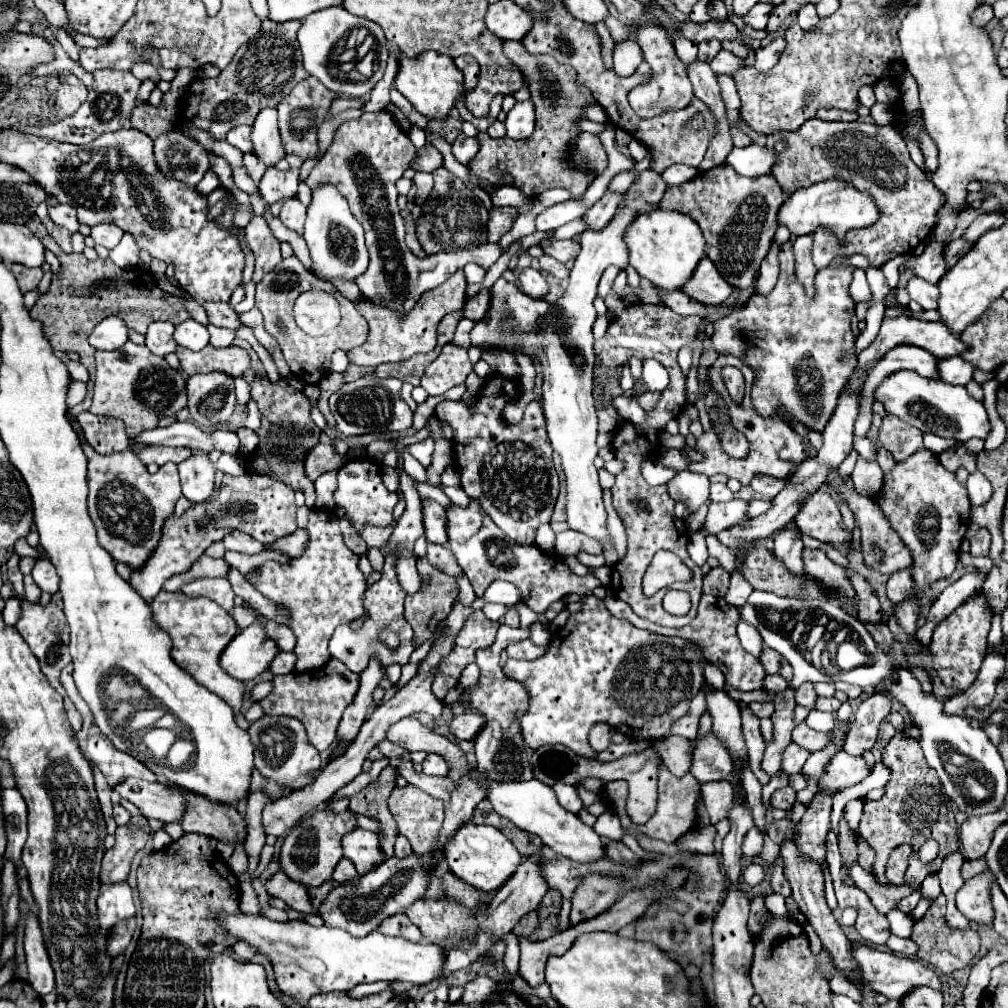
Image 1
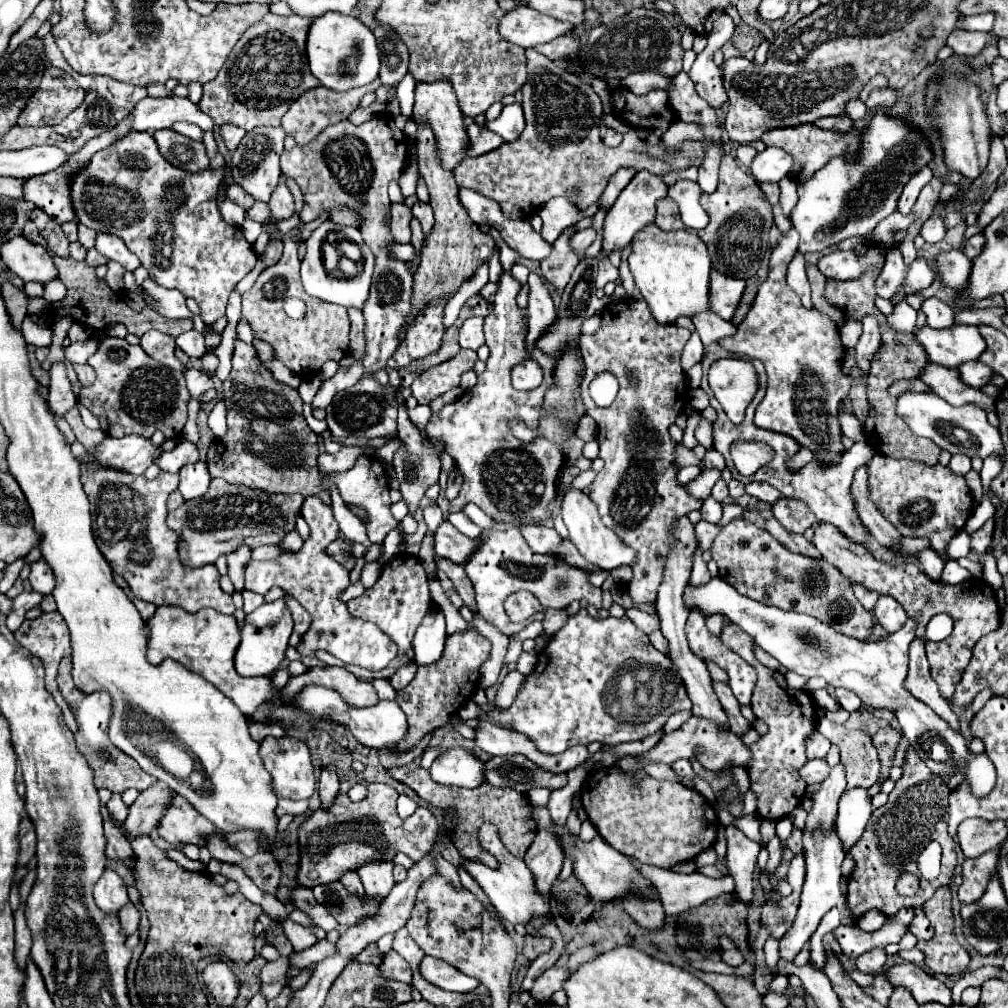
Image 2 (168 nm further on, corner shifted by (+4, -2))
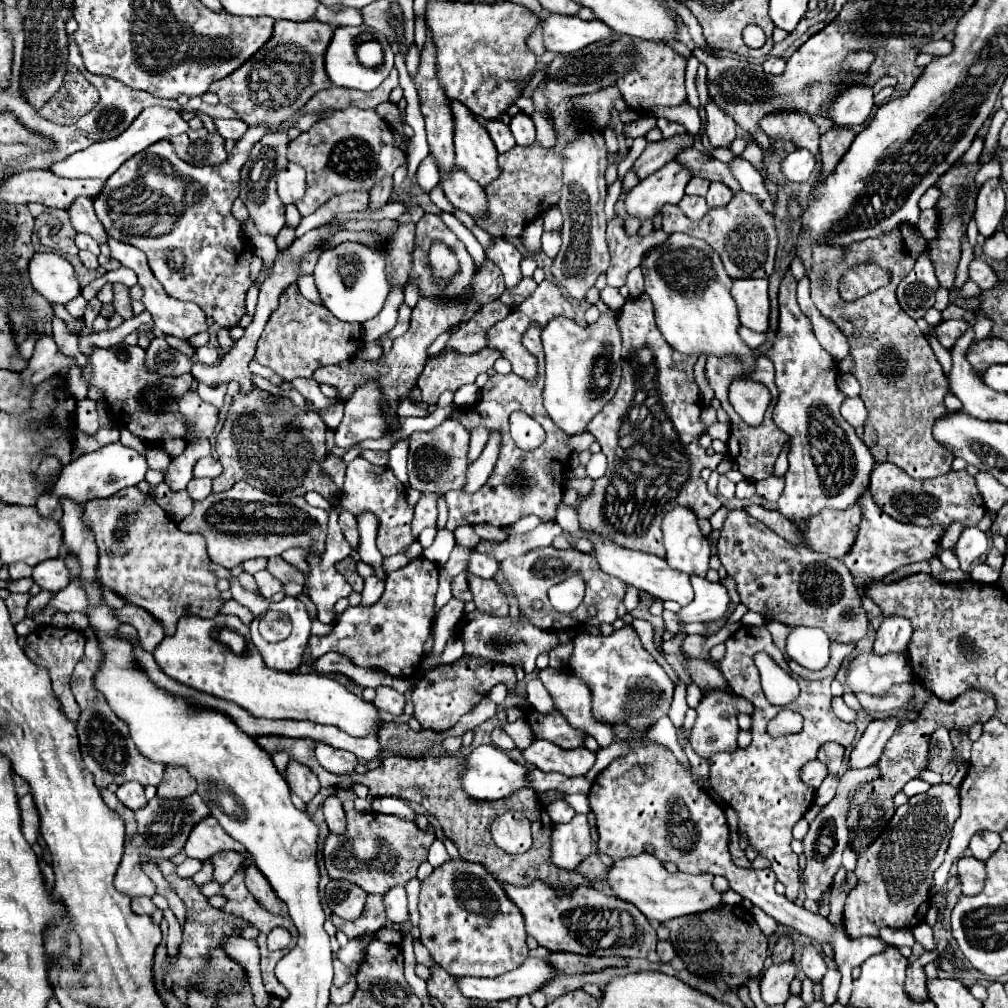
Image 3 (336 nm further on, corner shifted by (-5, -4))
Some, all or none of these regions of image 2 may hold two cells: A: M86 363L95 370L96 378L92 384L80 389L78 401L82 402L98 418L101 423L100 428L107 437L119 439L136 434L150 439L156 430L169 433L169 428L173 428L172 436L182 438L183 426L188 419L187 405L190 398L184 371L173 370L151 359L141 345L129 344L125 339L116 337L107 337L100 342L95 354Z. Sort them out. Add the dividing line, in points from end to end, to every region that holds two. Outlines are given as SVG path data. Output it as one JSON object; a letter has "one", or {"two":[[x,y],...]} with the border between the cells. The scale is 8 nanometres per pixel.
{"A":"one"}

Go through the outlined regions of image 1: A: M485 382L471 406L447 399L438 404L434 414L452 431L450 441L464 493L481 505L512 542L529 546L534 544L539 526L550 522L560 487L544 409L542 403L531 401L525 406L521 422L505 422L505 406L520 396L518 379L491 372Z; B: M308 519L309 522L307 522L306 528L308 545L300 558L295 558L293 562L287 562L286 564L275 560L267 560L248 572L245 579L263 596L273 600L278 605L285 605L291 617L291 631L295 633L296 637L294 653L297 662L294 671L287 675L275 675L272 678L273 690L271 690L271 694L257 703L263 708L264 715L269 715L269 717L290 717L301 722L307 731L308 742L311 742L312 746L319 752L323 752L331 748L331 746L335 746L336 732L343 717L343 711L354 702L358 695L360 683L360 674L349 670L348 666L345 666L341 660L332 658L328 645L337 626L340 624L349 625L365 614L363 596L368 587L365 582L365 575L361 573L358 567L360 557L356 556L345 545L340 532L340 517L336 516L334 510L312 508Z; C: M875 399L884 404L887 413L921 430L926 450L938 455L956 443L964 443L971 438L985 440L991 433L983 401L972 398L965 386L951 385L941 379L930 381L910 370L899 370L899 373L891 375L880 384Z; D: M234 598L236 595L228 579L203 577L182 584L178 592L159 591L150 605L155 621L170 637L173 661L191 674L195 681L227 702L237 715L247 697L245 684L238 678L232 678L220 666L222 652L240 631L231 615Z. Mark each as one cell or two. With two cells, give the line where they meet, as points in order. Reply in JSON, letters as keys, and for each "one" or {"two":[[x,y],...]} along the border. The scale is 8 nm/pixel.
{"A":"one","B":{"two":[[331,658],[323,665],[312,670],[294,671]]},"C":{"two":[[924,433],[929,432],[942,437],[952,438],[956,442]]},"D":{"two":[[179,591],[188,597],[203,596],[213,599],[230,612]]}}

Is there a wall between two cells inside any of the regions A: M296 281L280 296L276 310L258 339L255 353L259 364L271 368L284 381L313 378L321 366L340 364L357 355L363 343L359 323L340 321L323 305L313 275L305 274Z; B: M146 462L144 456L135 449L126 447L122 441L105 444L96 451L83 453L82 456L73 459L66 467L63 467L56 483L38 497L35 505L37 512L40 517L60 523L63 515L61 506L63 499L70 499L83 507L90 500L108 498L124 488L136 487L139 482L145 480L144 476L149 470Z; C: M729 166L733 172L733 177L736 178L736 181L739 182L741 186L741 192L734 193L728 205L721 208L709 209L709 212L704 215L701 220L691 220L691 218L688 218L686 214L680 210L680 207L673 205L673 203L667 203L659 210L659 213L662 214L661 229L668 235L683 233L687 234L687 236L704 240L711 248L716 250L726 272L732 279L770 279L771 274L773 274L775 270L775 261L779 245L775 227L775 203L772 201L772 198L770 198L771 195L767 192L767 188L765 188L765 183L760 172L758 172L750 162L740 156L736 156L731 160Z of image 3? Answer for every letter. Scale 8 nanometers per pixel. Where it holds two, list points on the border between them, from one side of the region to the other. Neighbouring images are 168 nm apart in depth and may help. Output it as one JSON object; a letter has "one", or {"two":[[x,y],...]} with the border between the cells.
{"A":{"two":[[296,283],[297,288],[306,298],[322,305]]},"B":"one","C":{"two":[[741,191],[746,191],[753,196],[761,209],[774,217]]}}

